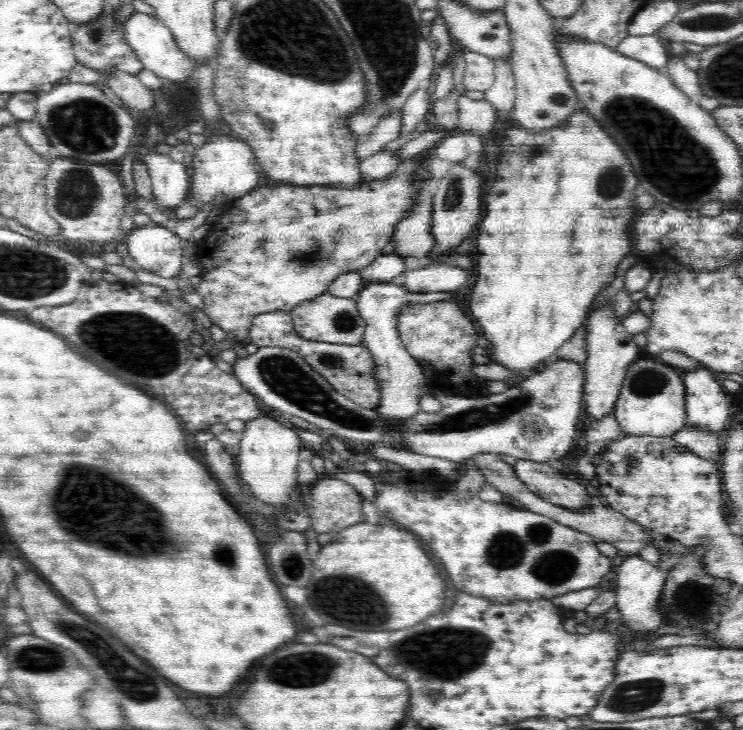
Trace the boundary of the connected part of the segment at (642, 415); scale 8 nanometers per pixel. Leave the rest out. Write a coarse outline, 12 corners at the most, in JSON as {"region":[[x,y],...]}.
{"region":[[636,358],[615,418],[630,435],[685,428],[685,385],[672,367]]}

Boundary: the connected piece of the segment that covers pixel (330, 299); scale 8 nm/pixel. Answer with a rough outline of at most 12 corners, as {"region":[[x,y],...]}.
{"region":[[321,294],[290,316],[300,338],[360,345],[356,297]]}

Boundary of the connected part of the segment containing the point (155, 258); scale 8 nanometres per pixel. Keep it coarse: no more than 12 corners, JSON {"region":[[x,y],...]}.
{"region":[[170,224],[134,227],[124,239],[136,266],[182,274],[184,244]]}

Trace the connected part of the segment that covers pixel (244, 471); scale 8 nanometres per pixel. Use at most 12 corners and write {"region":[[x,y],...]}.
{"region":[[281,419],[247,421],[237,470],[262,504],[284,506],[302,439]]}

